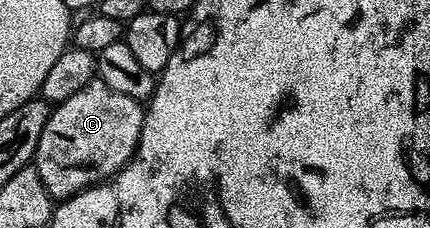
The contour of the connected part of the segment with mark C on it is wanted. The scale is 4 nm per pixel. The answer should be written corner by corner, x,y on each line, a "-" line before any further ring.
93,92
72,93
50,112
47,127
43,127
35,161
55,199
74,197
82,189
109,180
125,168
141,138
145,122
142,102
122,93

